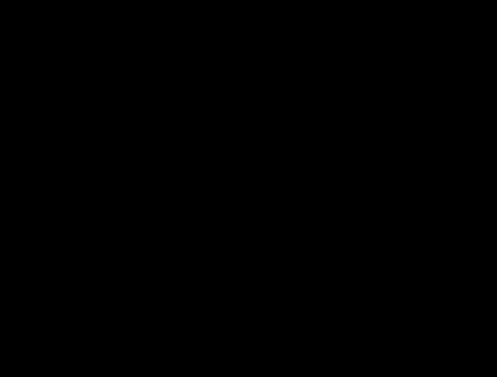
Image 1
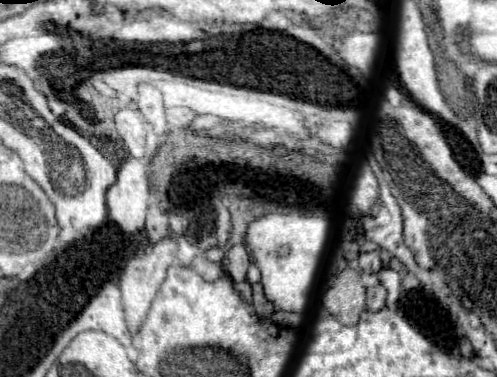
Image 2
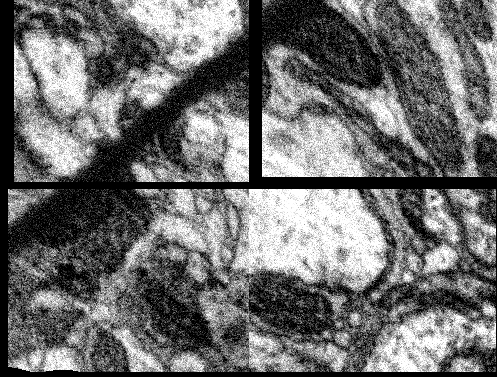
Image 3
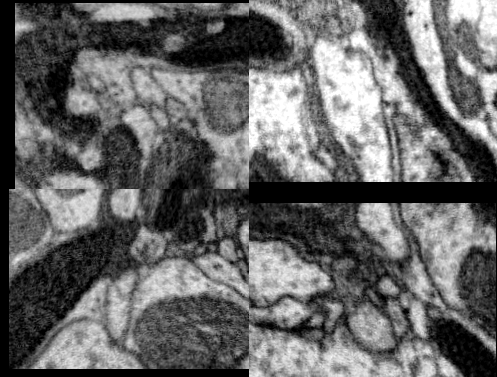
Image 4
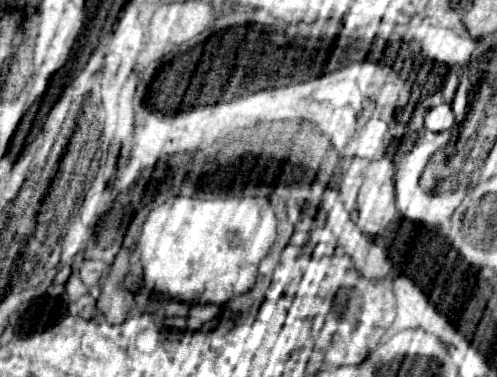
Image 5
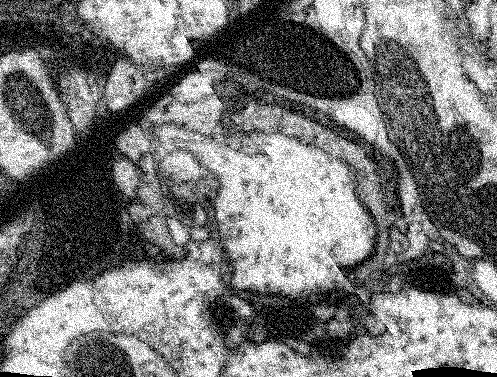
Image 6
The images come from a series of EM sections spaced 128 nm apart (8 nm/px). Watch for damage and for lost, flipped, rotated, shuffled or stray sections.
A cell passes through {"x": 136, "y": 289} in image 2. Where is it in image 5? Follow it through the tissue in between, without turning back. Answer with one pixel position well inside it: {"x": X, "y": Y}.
{"x": 369, "y": 263}

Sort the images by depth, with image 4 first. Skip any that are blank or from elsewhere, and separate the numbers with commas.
4, 2, 5, 6, 3

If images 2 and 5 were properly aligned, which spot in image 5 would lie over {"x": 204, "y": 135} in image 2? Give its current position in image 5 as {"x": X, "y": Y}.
{"x": 304, "y": 134}

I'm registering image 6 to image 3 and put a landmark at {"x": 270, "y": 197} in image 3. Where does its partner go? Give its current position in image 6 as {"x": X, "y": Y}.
{"x": 281, "y": 217}

